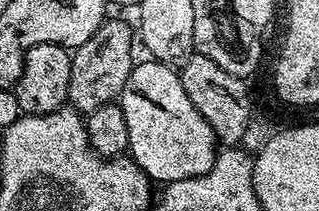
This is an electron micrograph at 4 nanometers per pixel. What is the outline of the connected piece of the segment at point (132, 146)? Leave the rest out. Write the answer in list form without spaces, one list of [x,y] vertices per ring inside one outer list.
[[[144,59],[141,65],[140,62],[133,64],[132,74],[130,79],[126,79],[126,87],[120,93],[118,104],[126,115],[127,152],[150,179],[158,183],[181,181],[206,175],[206,171],[214,167],[218,152],[216,133],[200,114],[198,107],[190,103],[190,95],[186,95],[186,87],[182,87],[180,74],[171,64],[155,59]]]

